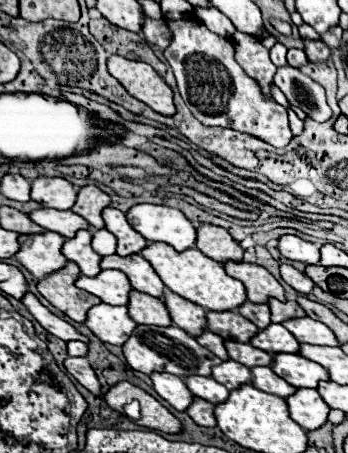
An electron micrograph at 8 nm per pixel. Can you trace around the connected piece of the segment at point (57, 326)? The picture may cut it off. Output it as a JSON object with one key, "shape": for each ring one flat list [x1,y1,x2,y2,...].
{"shape":[[26,294,24,298,22,298,22,304,30,310,30,314,40,322,40,326,42,328,46,328,52,336,56,336,56,338,60,338,60,340,64,340,64,342,70,342,70,340,82,340,84,344,88,344,90,340,84,336,84,334,80,334,72,324,68,324,66,320,62,320,62,318,58,318,56,314,52,314,52,312,48,312,40,302,38,302,38,298,34,296,34,294]]}

